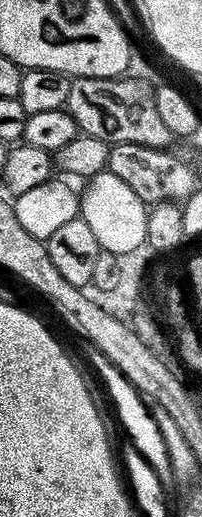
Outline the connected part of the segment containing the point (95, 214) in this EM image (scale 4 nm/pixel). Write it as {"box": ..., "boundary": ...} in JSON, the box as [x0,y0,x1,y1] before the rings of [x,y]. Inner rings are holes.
{"box":[80,170,148,257],"boundary":[[[104,170],[89,178],[87,192],[81,194],[80,216],[90,225],[101,249],[122,257],[147,240],[148,207],[122,179]]]}

